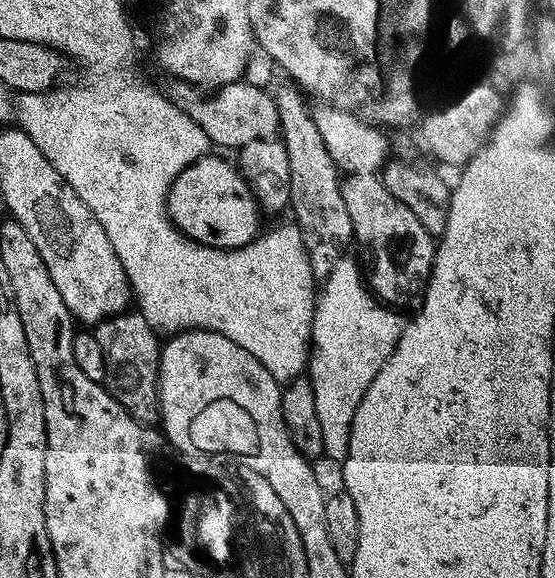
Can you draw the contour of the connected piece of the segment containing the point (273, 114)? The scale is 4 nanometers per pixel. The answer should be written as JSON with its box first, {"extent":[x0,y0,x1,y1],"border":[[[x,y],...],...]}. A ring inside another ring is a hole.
{"extent":[169,80,280,150],"border":[[[174,80],[170,82],[172,84],[169,91],[184,112],[190,114],[202,130],[206,131],[209,143],[215,147],[218,145],[239,150],[254,140],[275,139],[280,132],[278,108],[273,95],[246,81],[224,84],[209,94],[195,84]]]}

